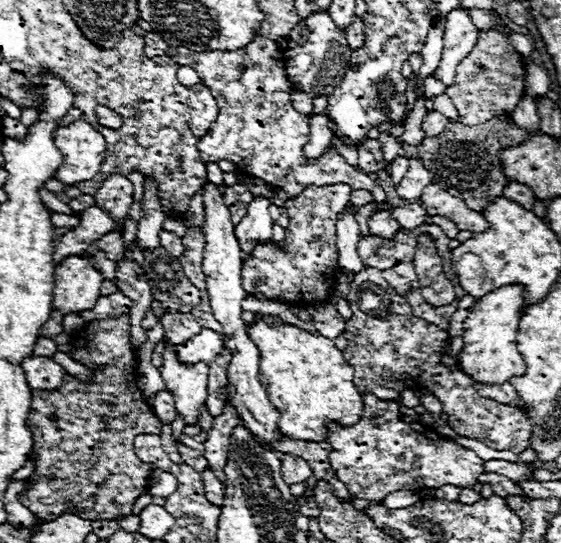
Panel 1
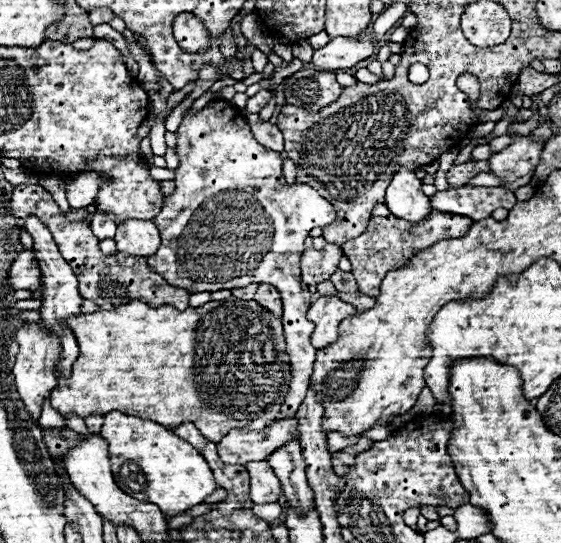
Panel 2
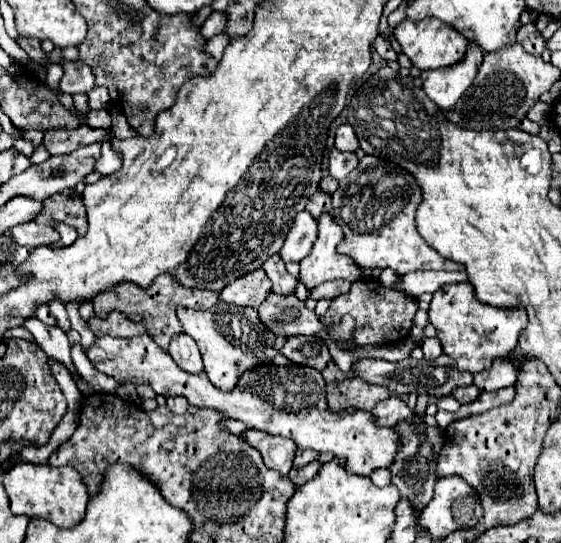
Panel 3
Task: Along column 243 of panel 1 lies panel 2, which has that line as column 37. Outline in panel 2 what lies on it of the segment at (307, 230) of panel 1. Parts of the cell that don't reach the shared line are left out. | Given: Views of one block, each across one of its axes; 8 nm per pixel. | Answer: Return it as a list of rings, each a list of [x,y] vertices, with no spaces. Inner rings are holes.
[[[24,250],[8,268],[6,284],[14,290],[26,290],[26,288],[38,288],[40,280],[40,268],[36,266],[34,258],[30,256],[30,250]]]

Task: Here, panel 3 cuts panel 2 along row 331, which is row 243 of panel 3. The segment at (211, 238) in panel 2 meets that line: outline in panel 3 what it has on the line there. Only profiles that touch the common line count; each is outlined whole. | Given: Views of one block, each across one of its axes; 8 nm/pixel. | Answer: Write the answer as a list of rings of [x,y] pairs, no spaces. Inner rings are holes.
[[[302,210],[296,214],[290,232],[286,236],[286,242],[280,250],[280,258],[288,264],[288,262],[300,262],[312,248],[314,240],[316,240],[316,218],[308,212]]]

